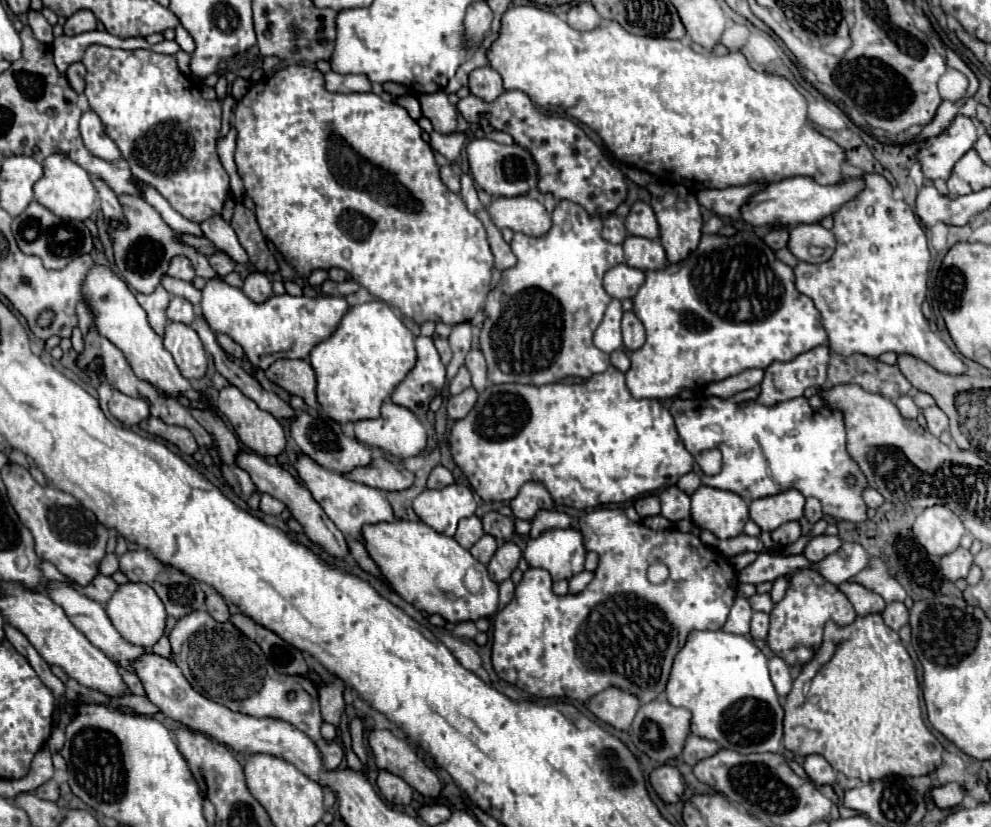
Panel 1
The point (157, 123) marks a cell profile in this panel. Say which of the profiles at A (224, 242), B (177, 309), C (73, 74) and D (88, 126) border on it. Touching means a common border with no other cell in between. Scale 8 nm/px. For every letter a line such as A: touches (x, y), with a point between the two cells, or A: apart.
A: touches (209, 218)
B: apart
C: touches (85, 75)
D: touches (107, 134)

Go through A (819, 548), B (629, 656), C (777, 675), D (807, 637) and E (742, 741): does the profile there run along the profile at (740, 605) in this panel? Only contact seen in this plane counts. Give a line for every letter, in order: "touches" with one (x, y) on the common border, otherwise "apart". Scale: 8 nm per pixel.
A: apart
B: touches (729, 611)
C: apart
D: apart
E: touches (734, 633)

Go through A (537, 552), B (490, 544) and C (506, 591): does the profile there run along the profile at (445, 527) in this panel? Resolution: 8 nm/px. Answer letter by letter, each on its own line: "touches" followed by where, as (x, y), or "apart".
A: apart
B: apart
C: apart

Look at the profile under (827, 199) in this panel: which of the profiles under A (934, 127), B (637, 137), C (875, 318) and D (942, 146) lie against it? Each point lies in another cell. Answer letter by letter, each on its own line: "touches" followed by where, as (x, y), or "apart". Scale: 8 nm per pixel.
A: apart
B: touches (808, 176)
C: touches (855, 196)
D: apart

